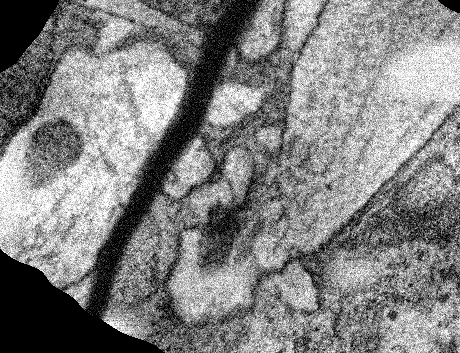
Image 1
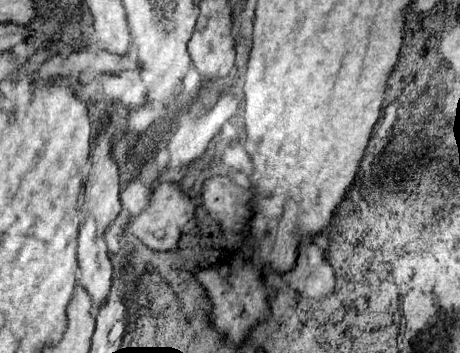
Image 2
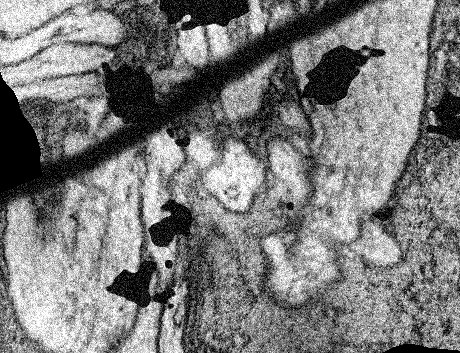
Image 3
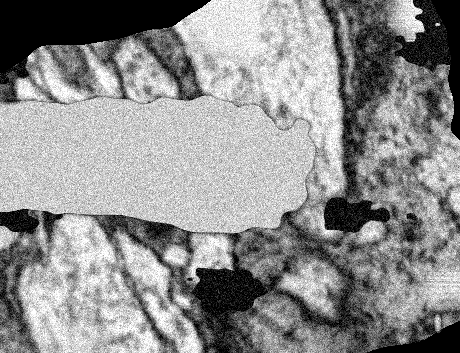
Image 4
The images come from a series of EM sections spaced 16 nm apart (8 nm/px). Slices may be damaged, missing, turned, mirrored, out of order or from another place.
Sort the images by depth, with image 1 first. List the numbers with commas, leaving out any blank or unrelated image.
1, 3, 2, 4

